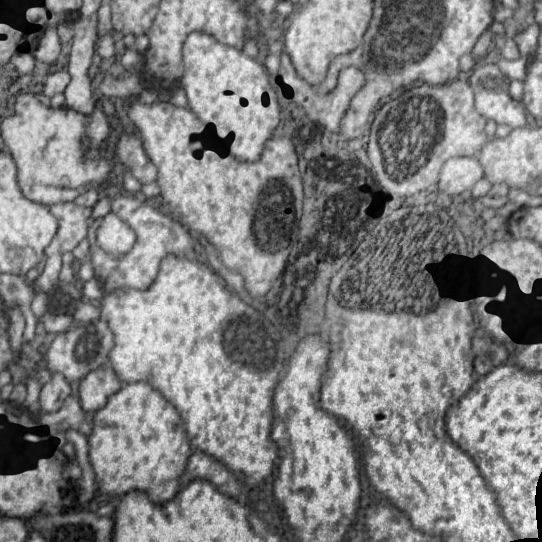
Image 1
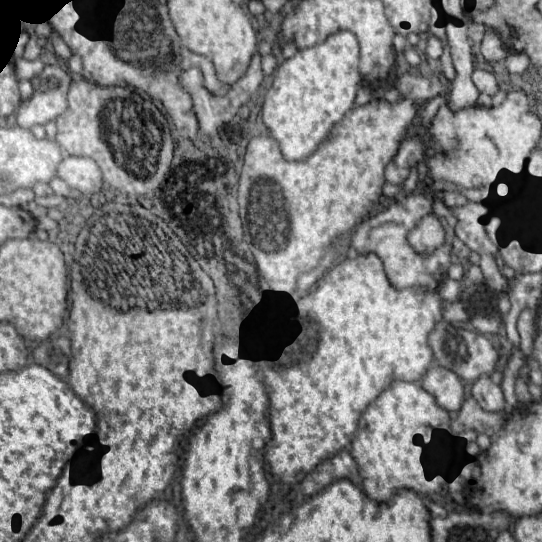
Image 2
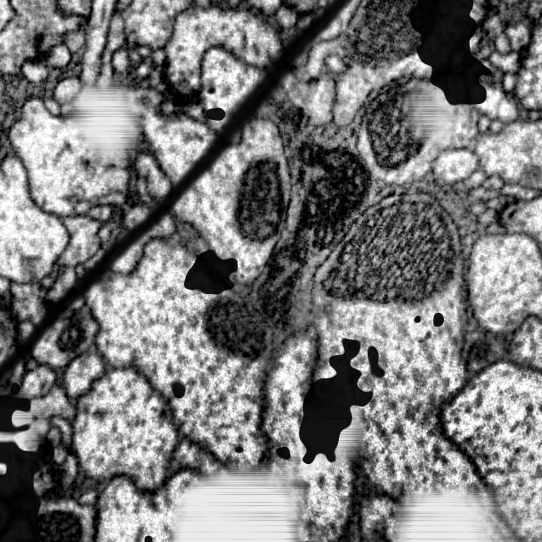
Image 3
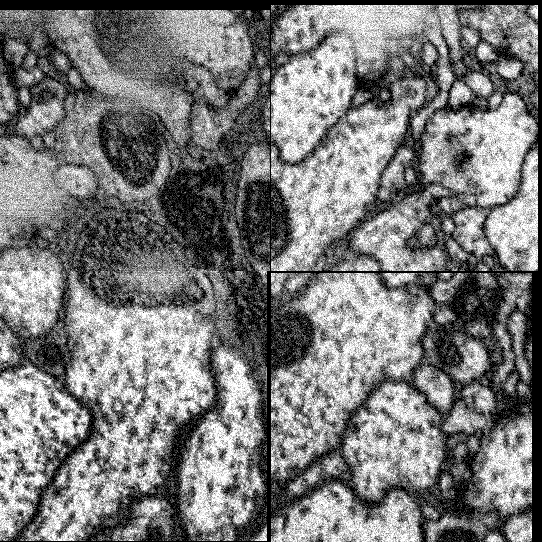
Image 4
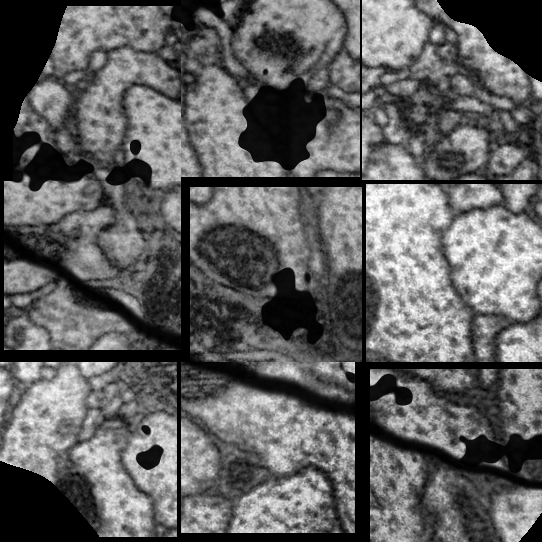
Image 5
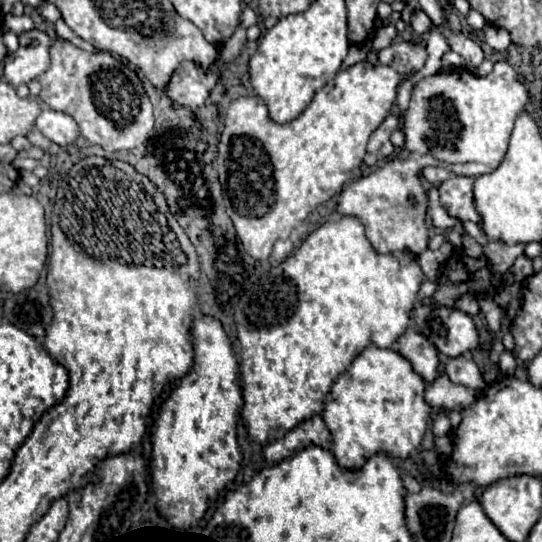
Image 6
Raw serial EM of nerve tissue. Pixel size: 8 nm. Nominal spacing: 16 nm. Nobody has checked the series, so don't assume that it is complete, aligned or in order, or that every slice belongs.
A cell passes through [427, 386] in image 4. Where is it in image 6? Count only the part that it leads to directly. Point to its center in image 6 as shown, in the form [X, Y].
[419, 351]

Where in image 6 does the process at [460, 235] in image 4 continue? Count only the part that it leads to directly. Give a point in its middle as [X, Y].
[456, 194]

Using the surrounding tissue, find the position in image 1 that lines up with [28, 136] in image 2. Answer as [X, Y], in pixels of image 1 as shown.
[513, 136]

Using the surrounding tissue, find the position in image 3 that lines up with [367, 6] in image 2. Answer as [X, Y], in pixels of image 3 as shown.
[191, 22]

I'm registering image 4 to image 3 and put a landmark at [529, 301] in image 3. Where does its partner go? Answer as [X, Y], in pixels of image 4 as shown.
[2, 304]

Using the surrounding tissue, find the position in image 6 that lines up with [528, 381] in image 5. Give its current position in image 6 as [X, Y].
[289, 490]

